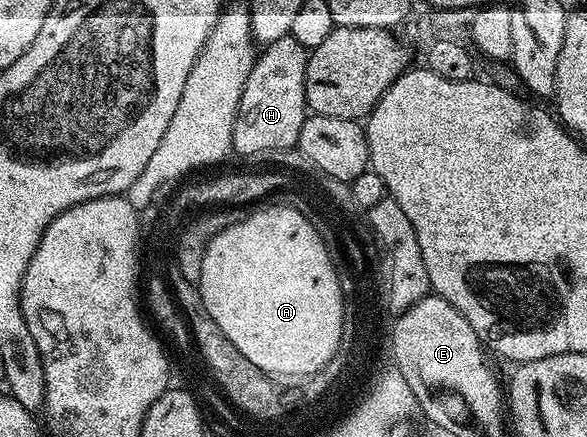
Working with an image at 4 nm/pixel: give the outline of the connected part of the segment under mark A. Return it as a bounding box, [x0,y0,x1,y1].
[196,205,344,377]

